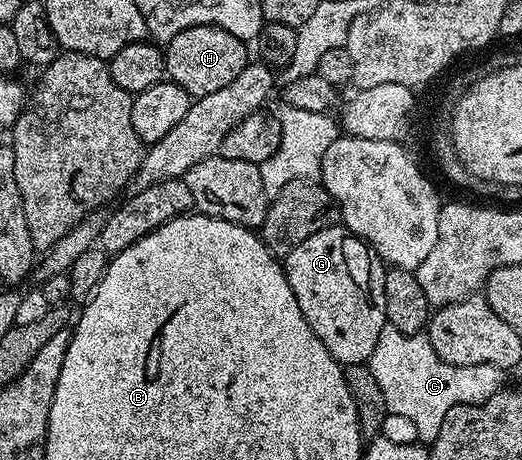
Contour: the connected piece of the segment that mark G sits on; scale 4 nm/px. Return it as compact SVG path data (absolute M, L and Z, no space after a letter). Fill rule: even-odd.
M334 225L319 233L311 233L307 241L295 245L291 253L284 256L285 276L291 285L291 293L295 293L295 301L299 301L299 309L303 309L303 317L307 325L323 341L327 353L337 363L368 364L372 350L378 344L379 335L387 322L385 317L385 272L386 264L378 261L369 244L354 235L344 225Z

